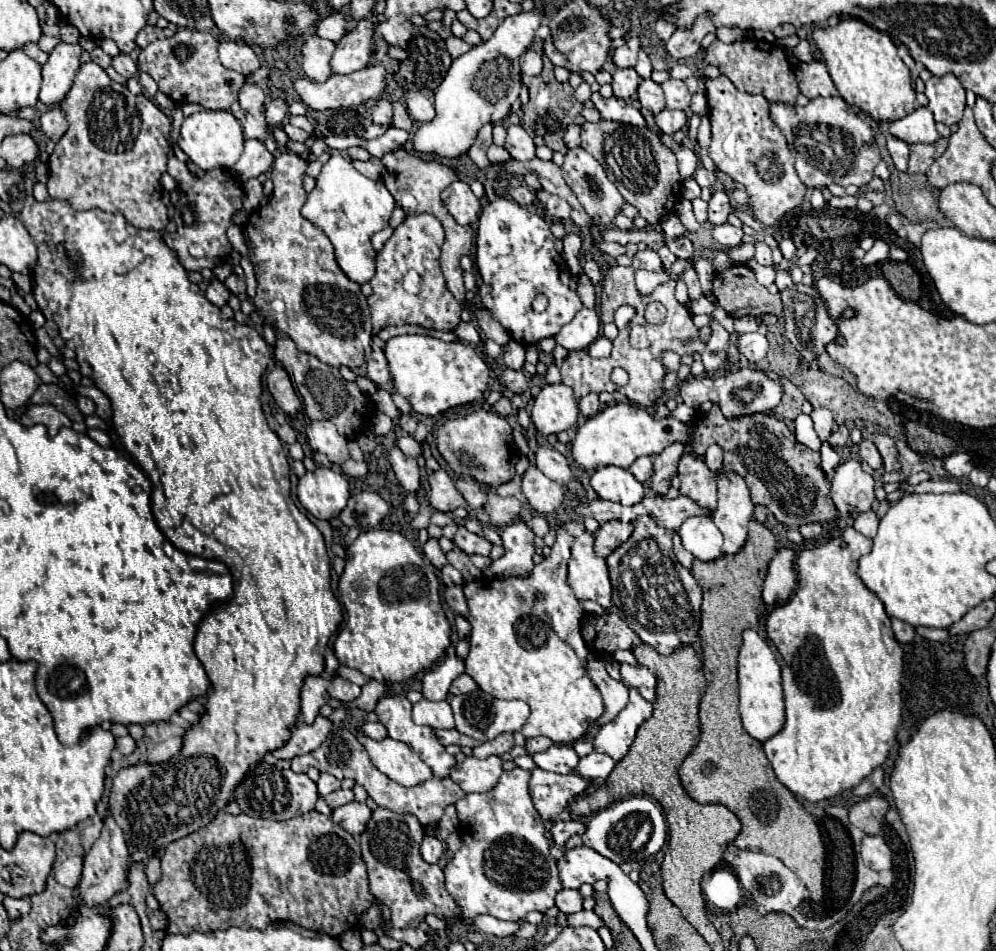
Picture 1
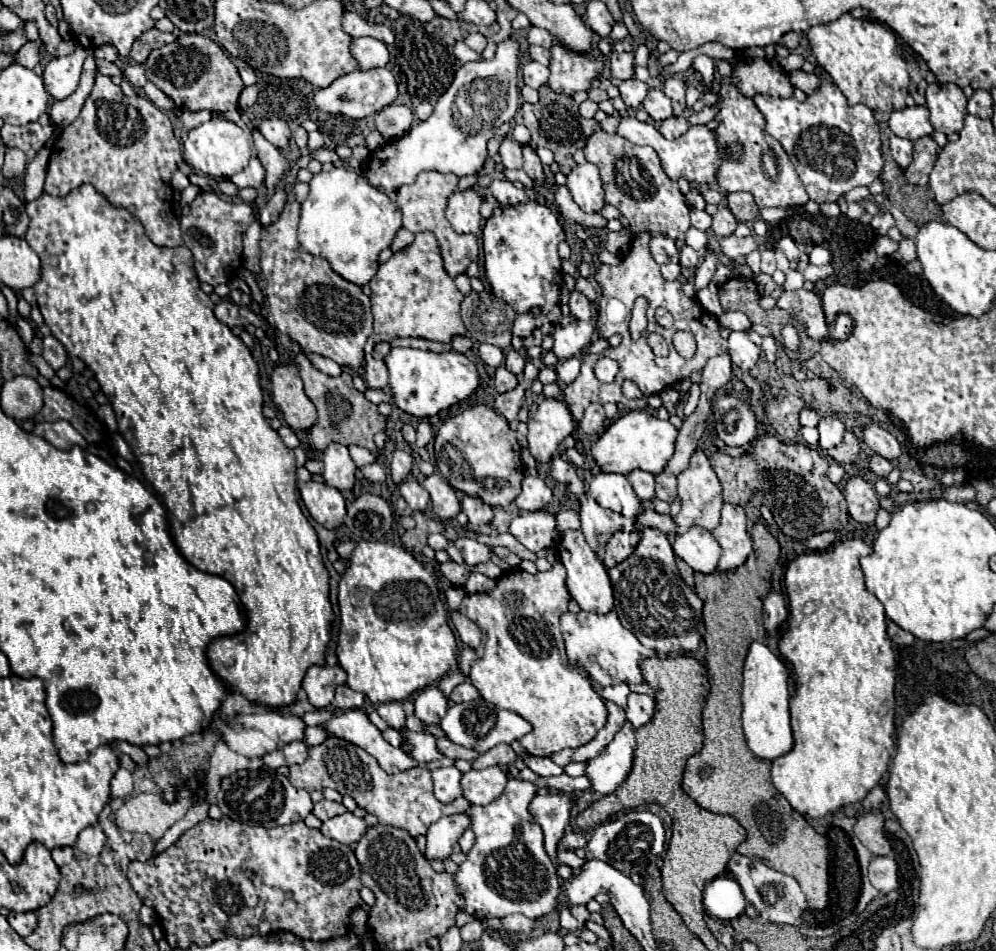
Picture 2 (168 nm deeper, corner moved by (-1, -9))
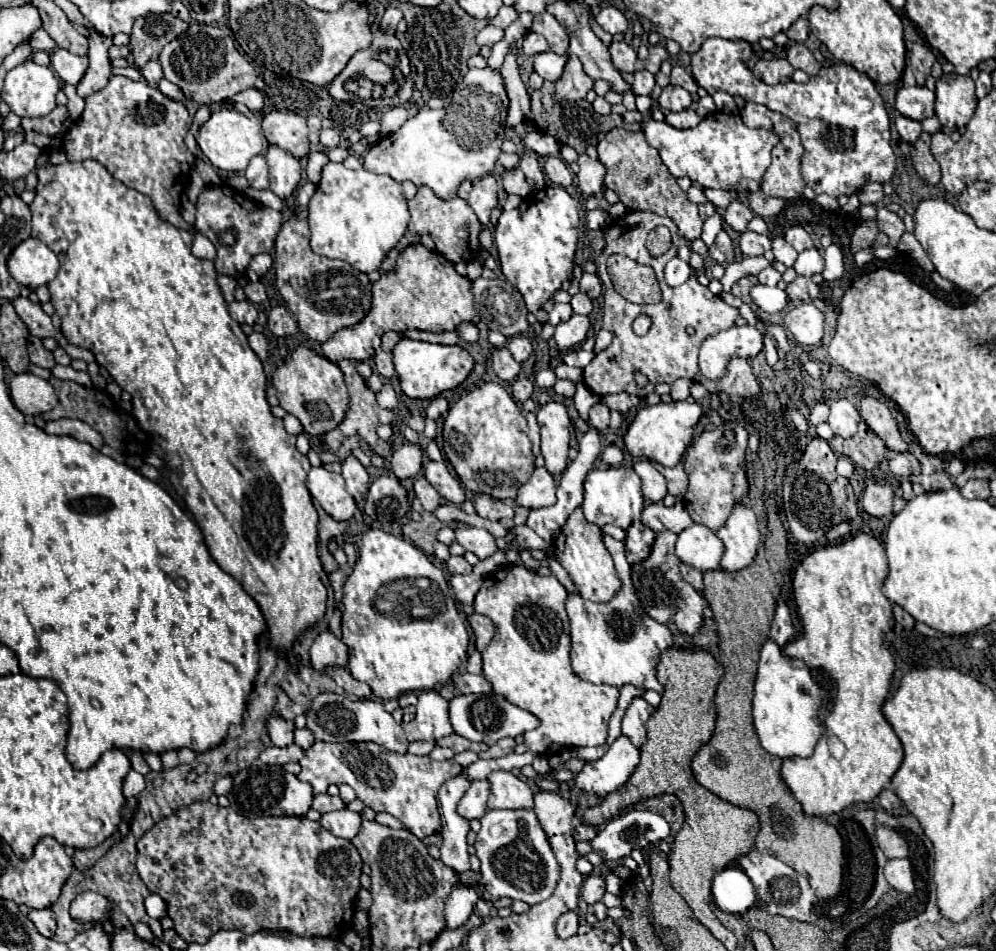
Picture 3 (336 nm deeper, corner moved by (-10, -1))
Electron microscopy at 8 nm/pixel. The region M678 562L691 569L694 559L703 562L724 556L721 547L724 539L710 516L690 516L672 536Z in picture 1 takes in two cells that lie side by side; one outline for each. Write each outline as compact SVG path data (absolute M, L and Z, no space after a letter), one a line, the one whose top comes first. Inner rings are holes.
M690 516L678 530L683 547L703 562L724 556L721 547L724 539L710 516Z
M674 531L672 542L674 544L675 557L677 557L678 562L685 568L691 569L692 562L694 562L694 556L683 547L681 536L679 536L678 531Z

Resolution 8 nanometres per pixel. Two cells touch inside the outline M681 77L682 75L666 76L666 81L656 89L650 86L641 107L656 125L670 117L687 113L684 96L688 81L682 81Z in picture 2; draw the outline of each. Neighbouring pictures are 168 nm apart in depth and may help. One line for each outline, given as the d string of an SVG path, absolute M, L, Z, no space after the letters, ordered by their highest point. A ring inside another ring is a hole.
M682 75L666 76L666 81L660 85L661 91L671 100L674 116L687 113L684 96L688 81L682 81L681 77Z
M650 86L641 107L648 112L652 122L656 125L674 116L671 100L661 91L660 86L657 86L656 89Z

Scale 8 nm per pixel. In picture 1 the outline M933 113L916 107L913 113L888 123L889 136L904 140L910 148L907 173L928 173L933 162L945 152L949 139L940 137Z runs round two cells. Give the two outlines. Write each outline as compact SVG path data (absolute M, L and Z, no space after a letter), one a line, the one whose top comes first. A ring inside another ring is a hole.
M916 107L913 113L888 123L889 136L911 144L935 144L940 138L933 113L927 107Z
M940 137L935 144L911 144L907 173L928 173L933 162L940 158L949 144L949 139Z

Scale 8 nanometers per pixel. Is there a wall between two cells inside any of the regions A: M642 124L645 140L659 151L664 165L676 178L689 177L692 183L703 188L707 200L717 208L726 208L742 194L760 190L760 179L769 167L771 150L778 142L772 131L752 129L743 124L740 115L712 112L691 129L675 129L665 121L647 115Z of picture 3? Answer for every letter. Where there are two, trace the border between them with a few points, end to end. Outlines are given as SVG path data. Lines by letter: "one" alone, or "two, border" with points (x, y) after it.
A: two, border (703, 188), (722, 188), (737, 193)

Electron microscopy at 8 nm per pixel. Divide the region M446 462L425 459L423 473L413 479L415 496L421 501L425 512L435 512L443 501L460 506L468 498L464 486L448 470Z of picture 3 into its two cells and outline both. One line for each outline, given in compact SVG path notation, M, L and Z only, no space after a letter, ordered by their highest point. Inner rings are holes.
M425 459L422 466L422 475L441 494L443 501L460 506L468 498L468 493L460 480L448 470L446 462L437 462Z
M417 474L414 477L413 489L415 490L415 496L421 501L425 512L435 512L435 509L440 507L443 502L441 494L437 492L435 487L422 474Z

